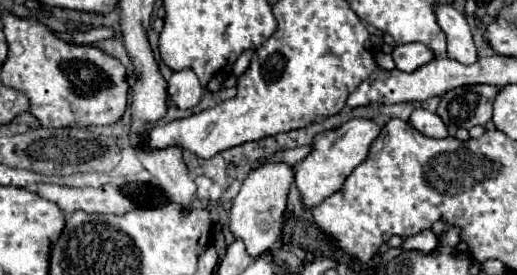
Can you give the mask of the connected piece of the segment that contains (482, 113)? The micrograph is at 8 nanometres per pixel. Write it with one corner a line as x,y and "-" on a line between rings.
487,84
461,86
441,96
437,106
437,116
449,128
473,128
485,126
493,114
493,96
499,88

